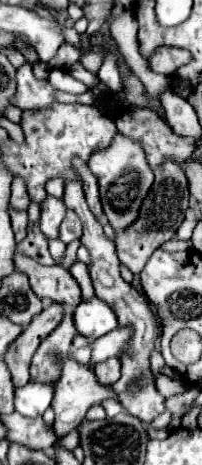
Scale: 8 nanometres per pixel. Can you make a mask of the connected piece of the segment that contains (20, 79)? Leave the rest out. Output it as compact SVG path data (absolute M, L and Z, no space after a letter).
M25 64L17 70L17 102L21 110L41 110L55 104L55 90L49 82L37 80L31 72L31 64Z

